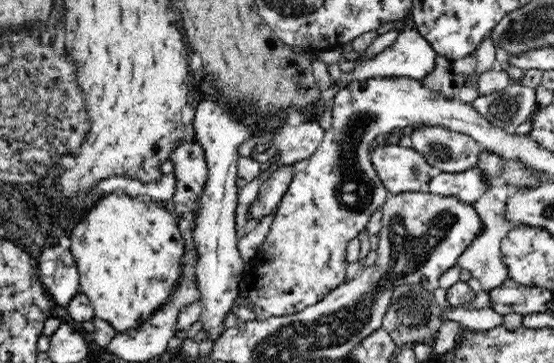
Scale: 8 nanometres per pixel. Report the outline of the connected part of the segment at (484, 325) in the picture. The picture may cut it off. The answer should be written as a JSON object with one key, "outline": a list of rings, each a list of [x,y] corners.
{"outline":[[[451,307],[443,313],[443,320],[457,321],[462,328],[470,331],[487,331],[487,329],[503,326],[503,316],[491,307],[480,309]]]}

